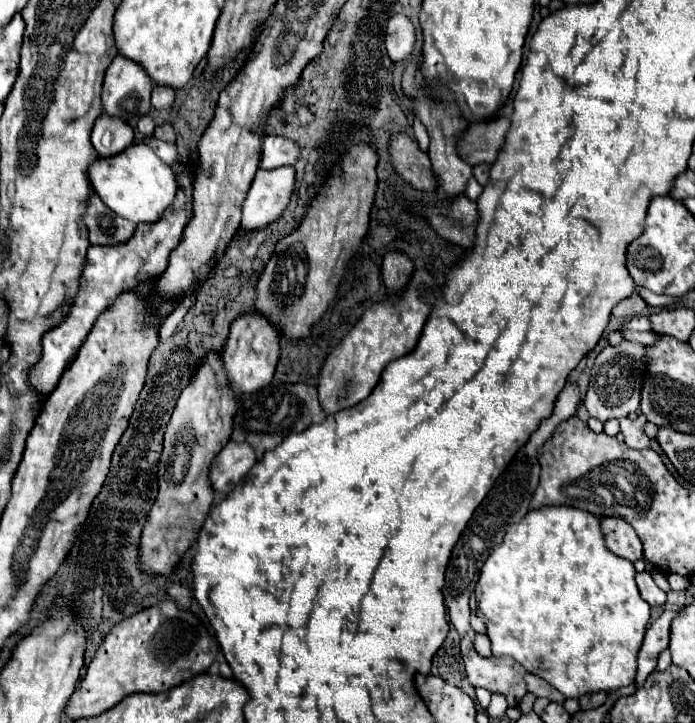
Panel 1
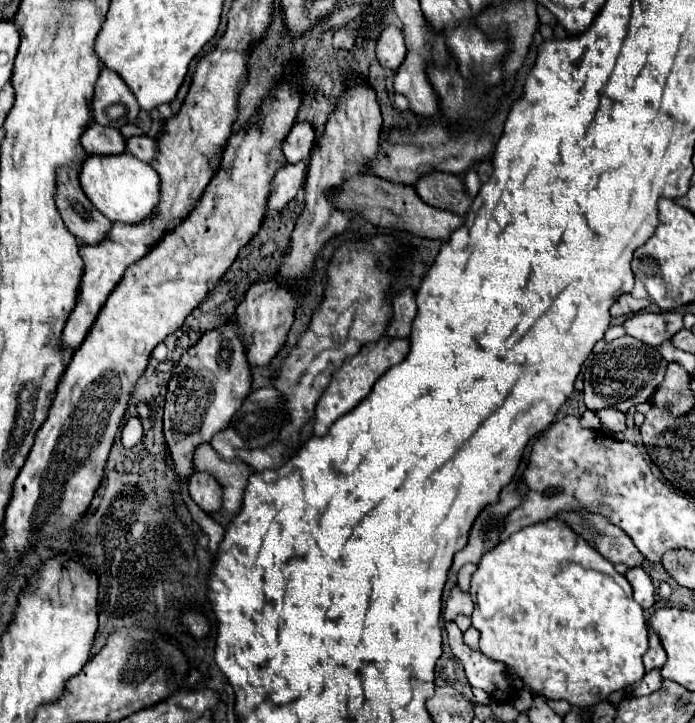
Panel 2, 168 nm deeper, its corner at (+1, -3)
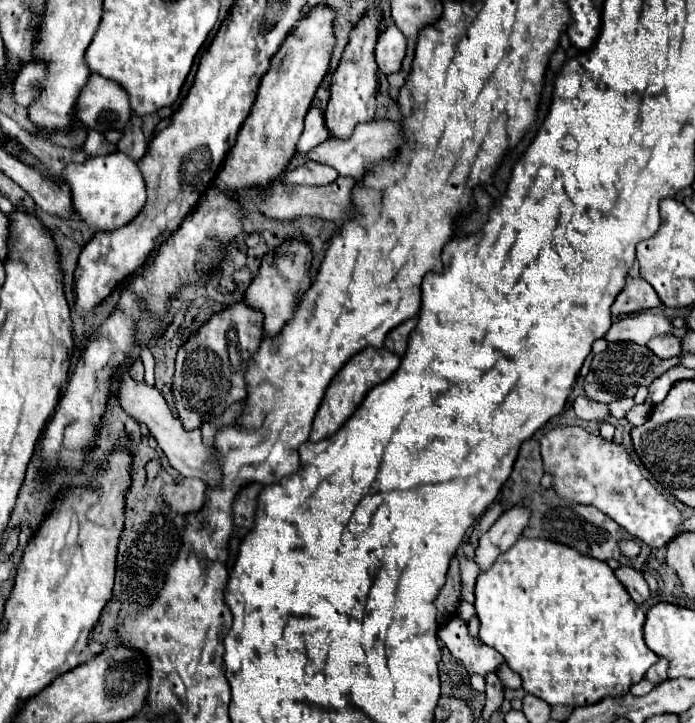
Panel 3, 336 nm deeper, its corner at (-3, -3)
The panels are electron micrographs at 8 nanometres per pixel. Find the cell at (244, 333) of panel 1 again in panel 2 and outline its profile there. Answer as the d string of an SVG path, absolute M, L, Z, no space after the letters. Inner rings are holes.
M275 278L257 280L245 294L245 300L237 306L235 312L235 326L239 328L239 336L245 344L245 354L249 366L269 366L277 352L283 348L287 332L293 324L293 312L297 306L297 298L291 290L279 286Z

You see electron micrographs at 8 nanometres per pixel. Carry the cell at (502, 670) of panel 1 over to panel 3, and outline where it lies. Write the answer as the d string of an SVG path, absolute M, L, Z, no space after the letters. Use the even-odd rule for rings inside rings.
M453 616L451 620L447 620L439 628L437 636L445 642L447 650L459 662L463 662L469 674L485 676L487 672L493 672L503 662L503 656L495 648L479 644L479 638L469 634L467 622L461 620L459 616Z

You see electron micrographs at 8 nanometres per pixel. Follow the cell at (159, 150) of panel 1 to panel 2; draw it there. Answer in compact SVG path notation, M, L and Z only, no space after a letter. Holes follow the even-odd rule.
M135 136L127 140L127 152L131 152L143 162L151 162L157 156L157 144L149 136Z

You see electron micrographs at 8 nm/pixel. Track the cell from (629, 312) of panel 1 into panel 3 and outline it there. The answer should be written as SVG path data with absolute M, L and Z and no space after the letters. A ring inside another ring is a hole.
M627 276L625 288L619 292L619 296L611 306L611 314L617 318L621 314L631 314L647 308L657 308L657 306L661 306L661 300L659 296L655 296L651 284L647 284L641 276L637 278Z

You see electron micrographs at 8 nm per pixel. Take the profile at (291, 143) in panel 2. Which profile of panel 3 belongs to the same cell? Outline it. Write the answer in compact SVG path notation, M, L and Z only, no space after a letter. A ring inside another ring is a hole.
M311 108L305 116L305 130L297 142L297 152L309 152L327 138L329 138L329 128L325 124L323 112L319 108Z

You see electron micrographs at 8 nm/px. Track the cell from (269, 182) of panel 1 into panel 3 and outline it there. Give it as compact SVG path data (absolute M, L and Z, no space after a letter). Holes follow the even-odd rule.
M307 162L299 168L295 168L293 172L289 172L285 176L287 182L293 182L293 184L309 184L309 186L325 186L325 184L331 184L339 174L335 172L335 168L331 166L321 166L321 164L315 164L315 162Z

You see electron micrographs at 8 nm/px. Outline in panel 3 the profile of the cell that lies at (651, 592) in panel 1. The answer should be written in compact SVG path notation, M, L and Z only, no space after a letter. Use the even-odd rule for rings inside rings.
M619 566L619 568L615 570L615 576L617 576L617 580L625 586L625 590L629 592L629 596L631 596L637 604L645 602L645 600L651 596L649 586L647 586L647 582L643 580L643 574L641 574L639 570L633 570L633 568L629 568L629 566Z

